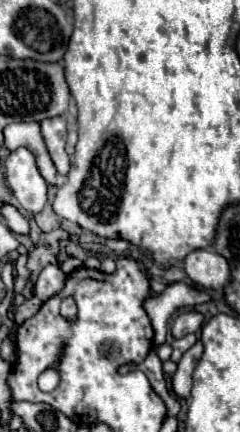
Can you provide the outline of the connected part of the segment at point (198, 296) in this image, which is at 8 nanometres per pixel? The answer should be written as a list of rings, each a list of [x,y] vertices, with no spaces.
[[[170,283],[160,295],[150,295],[144,299],[142,307],[150,317],[154,329],[154,343],[160,345],[166,339],[168,317],[180,307],[194,307],[210,301],[206,291],[190,287],[186,283]]]

